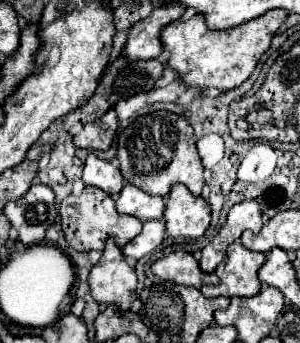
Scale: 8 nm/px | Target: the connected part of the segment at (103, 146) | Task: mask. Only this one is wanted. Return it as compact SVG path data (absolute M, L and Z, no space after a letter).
M108 110L96 122L84 124L74 134L74 144L78 148L92 148L92 150L108 150L118 128L118 118L114 110Z

